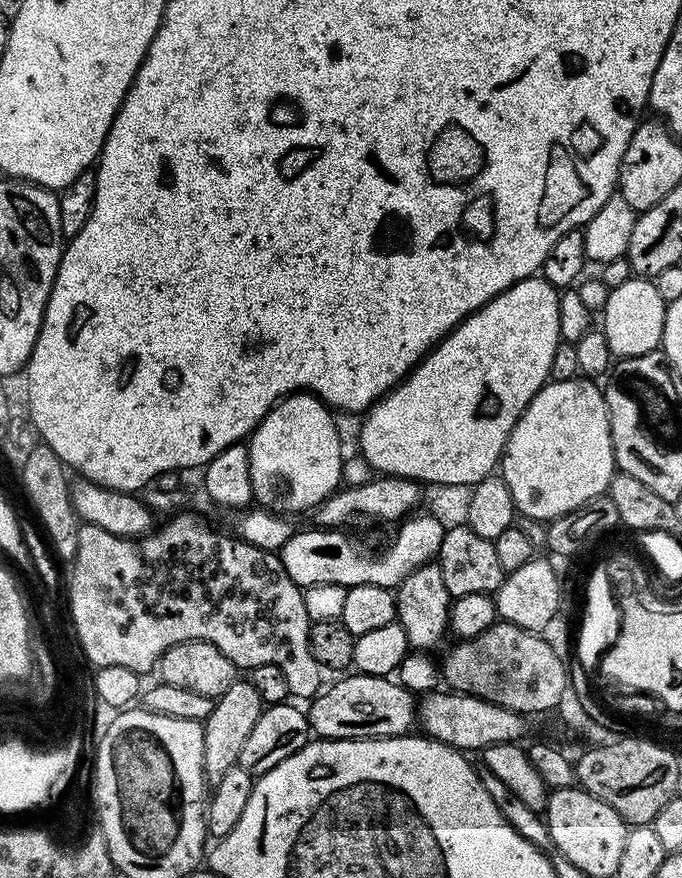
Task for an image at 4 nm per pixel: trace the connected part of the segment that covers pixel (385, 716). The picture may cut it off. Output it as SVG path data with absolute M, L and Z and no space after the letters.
M341 675L337 684L328 684L307 705L308 727L319 739L387 740L389 736L406 736L413 731L418 704L403 684L386 676L348 675Z

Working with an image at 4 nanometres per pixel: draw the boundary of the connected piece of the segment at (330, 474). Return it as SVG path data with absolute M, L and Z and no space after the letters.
M294 392L279 400L252 433L246 447L250 458L250 486L253 501L267 512L296 518L299 512L311 513L327 496L341 487L340 471L344 468L344 448L336 429L333 409L310 392Z

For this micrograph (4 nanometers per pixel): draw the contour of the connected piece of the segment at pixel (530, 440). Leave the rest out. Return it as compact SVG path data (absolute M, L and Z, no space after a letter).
M577 378L574 380L552 380L540 389L539 394L524 407L523 414L518 418L514 430L504 447L504 455L500 457L498 465L499 475L503 476L506 486L516 503L516 511L521 517L528 517L541 522L551 522L557 520L562 514L590 502L595 496L603 496L607 493L608 483L617 471L616 455L612 445L612 431L610 430L610 418L608 417L608 407L604 401L604 393L599 383L588 378Z

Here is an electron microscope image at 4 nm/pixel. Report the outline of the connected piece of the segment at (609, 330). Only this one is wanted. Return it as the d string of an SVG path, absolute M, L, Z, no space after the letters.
M631 278L611 289L604 300L604 324L602 331L611 355L616 358L637 356L655 352L664 338L664 309L662 294L648 278Z

